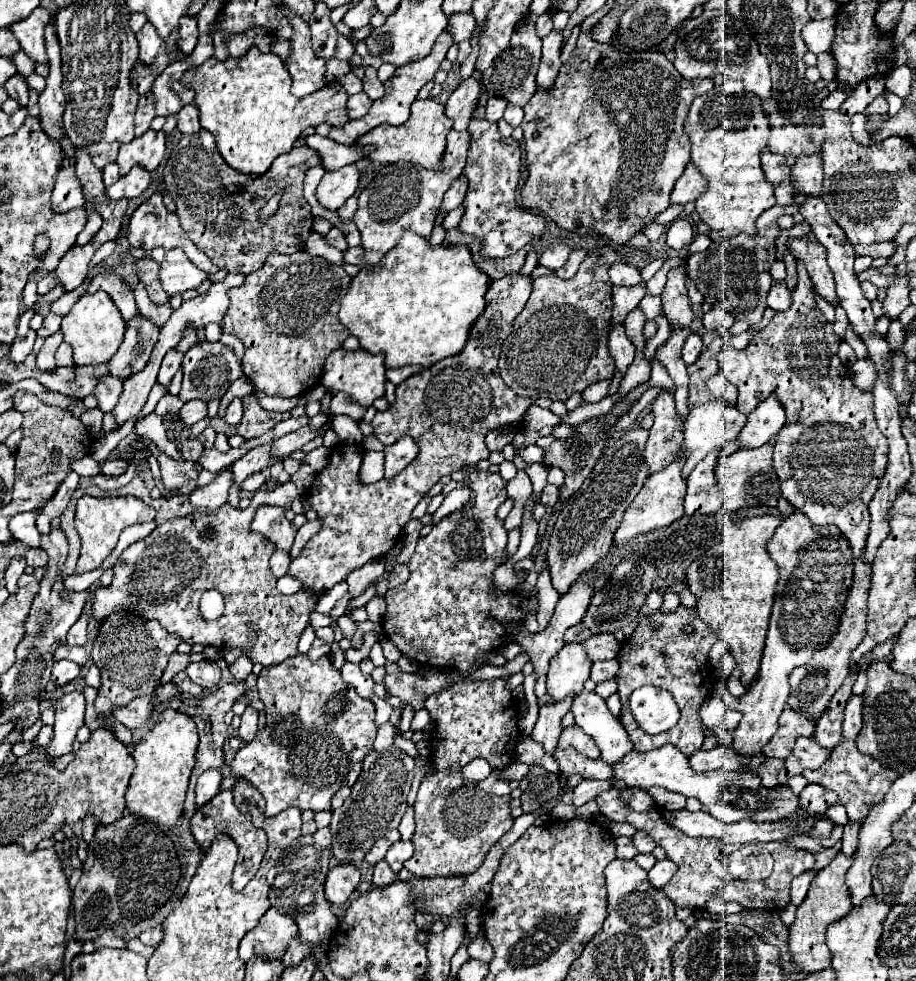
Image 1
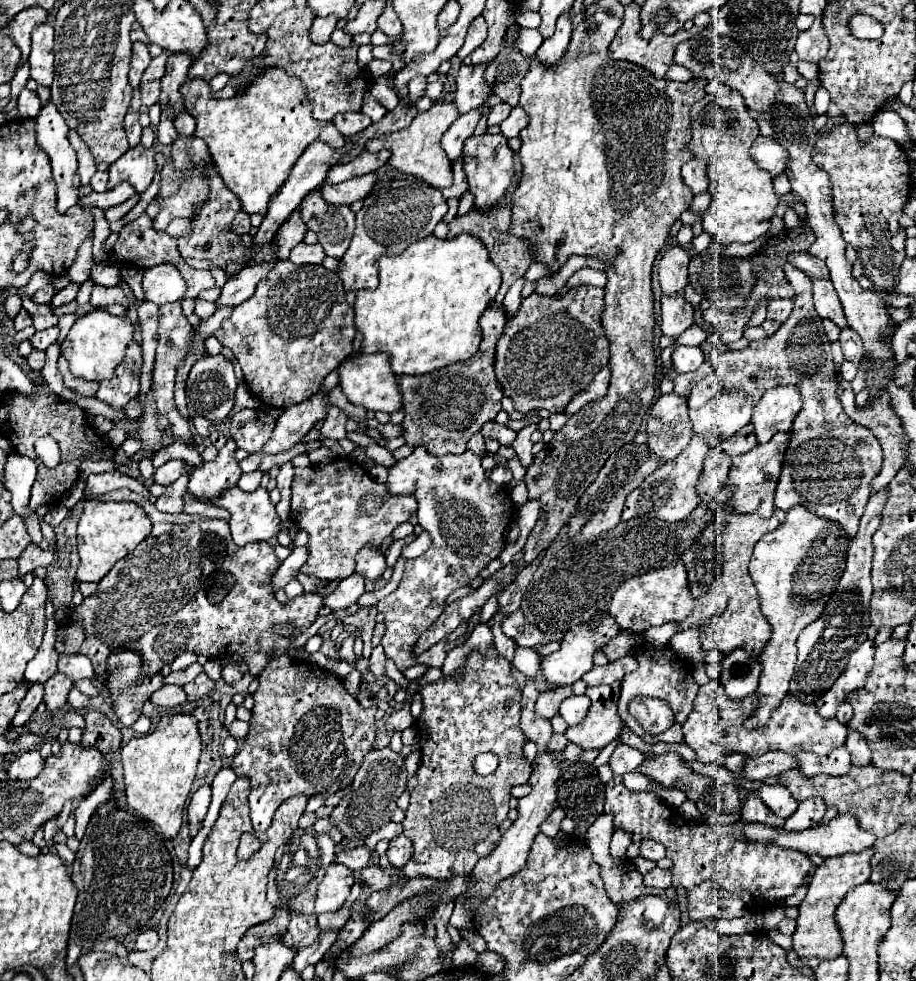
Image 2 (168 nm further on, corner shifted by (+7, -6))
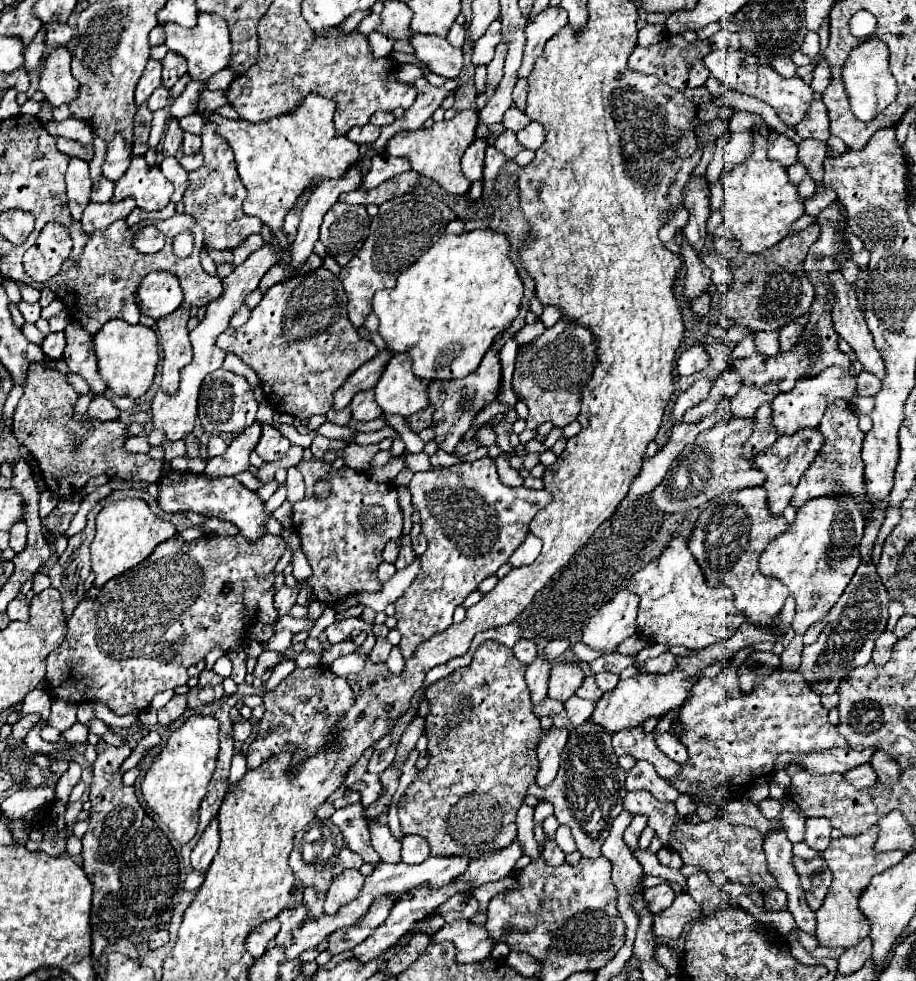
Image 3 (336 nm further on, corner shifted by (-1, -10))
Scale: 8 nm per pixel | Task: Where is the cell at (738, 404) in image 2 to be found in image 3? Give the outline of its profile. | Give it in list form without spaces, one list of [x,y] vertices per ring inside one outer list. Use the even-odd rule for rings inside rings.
[[[772,385],[754,389],[754,387],[742,387],[734,397],[732,397],[732,413],[734,417],[754,417],[756,409],[768,401],[772,401],[780,391]]]

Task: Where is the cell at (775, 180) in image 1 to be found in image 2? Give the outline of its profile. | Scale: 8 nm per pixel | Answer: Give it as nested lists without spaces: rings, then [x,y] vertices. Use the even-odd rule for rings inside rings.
[[[758,137],[750,149],[752,159],[766,169],[772,177],[780,175],[786,171],[786,163],[788,163],[788,155],[786,149],[782,145],[778,145],[772,137]]]

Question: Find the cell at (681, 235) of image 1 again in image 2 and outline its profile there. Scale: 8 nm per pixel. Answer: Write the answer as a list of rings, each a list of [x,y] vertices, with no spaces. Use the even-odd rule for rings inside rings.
[[[674,245],[672,249],[666,249],[662,259],[660,259],[660,285],[662,285],[662,293],[676,293],[676,291],[684,291],[684,287],[688,285],[688,263],[690,257],[684,251],[684,247]]]

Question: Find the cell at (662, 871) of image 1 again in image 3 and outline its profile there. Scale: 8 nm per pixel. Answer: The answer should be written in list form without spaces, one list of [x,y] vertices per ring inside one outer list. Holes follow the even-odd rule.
[[[666,881],[660,883],[660,885],[656,885],[656,887],[652,887],[652,889],[646,889],[644,893],[646,893],[646,903],[650,905],[648,907],[650,913],[658,913],[658,911],[670,907],[670,903],[676,897],[674,891],[672,891],[672,887],[670,887],[670,883],[666,883]]]

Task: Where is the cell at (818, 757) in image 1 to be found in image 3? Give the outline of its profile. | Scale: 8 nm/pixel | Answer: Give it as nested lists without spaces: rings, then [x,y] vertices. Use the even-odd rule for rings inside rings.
[[[864,763],[862,767],[854,767],[850,771],[844,773],[844,779],[848,783],[852,783],[856,789],[864,789],[864,787],[870,787],[874,783],[878,783],[876,779],[876,773],[872,771],[872,767],[868,763]]]

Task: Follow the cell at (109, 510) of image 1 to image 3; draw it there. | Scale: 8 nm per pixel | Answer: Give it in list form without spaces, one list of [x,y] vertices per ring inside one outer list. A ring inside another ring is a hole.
[[[124,499],[124,501],[106,503],[96,517],[96,535],[94,535],[94,541],[90,543],[92,571],[96,575],[94,587],[102,587],[112,577],[144,561],[158,543],[170,539],[174,533],[176,533],[176,527],[170,521],[164,521],[162,517],[154,515],[146,501]]]

